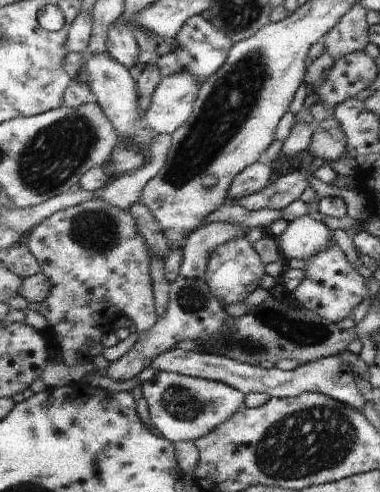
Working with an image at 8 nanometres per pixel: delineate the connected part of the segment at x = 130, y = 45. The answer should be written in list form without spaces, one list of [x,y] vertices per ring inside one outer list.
[[[121,20],[111,24],[108,34],[108,52],[110,55],[128,68],[135,68],[139,62],[139,44],[130,28],[125,26]]]

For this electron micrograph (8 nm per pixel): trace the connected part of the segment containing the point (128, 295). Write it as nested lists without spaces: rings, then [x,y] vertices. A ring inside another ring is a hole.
[[[103,200],[83,202],[73,208],[58,212],[33,227],[28,236],[28,249],[39,260],[42,273],[51,280],[53,288],[49,298],[40,304],[38,312],[48,323],[52,340],[60,352],[62,362],[67,366],[89,364],[103,354],[101,336],[111,328],[103,328],[107,318],[101,318],[105,308],[117,310],[121,316],[129,316],[136,327],[136,333],[149,332],[160,318],[157,314],[156,298],[152,279],[152,254],[145,236],[141,234],[130,210],[121,210],[105,204]],[[79,322],[95,328],[79,328]]]

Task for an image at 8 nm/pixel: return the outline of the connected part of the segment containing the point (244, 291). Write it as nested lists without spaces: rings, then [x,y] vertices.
[[[247,237],[231,239],[223,246],[219,246],[211,256],[205,282],[222,305],[243,302],[253,290],[261,286],[261,278],[265,276],[264,261]]]

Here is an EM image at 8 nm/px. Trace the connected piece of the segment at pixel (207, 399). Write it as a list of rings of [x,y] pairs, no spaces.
[[[157,371],[155,377],[141,384],[143,397],[148,403],[151,423],[169,440],[195,442],[219,428],[240,412],[245,404],[245,393],[222,382],[190,377],[173,371]]]

